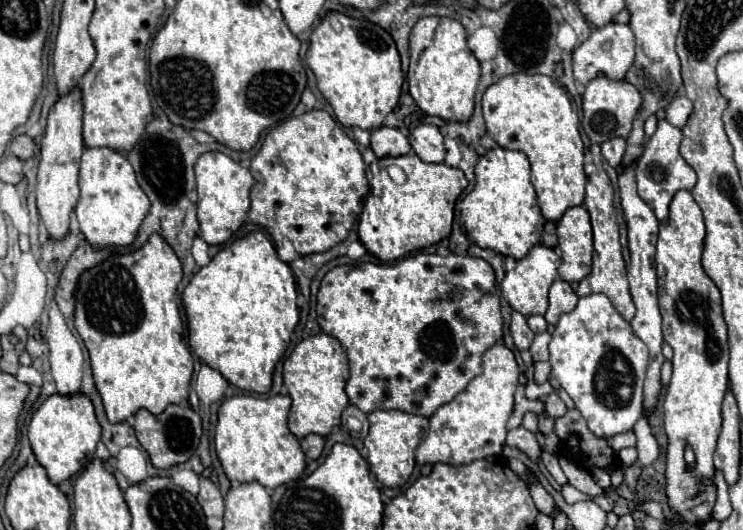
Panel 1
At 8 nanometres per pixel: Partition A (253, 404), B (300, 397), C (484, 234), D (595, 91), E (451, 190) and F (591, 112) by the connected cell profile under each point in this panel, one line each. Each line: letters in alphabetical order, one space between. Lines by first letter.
A
B
C
D F
E

